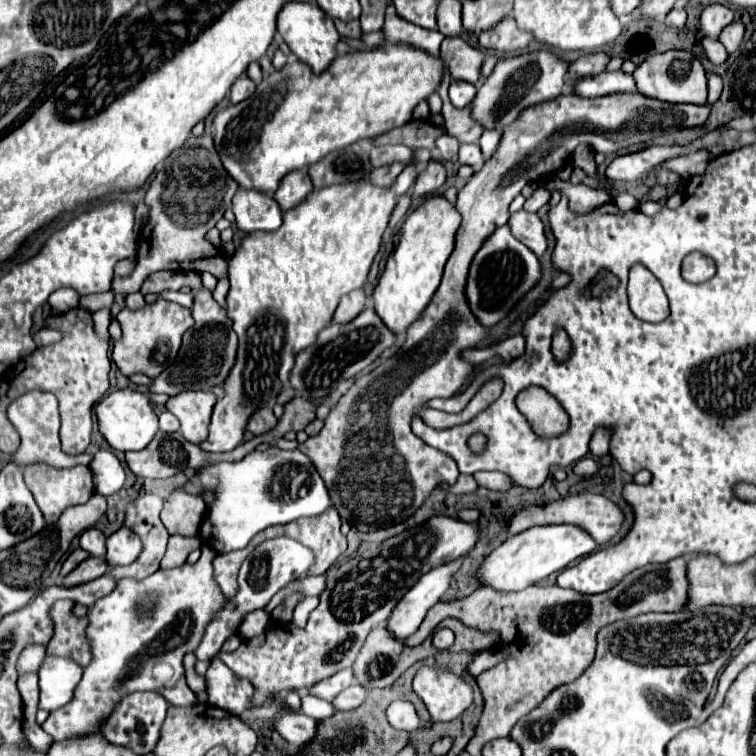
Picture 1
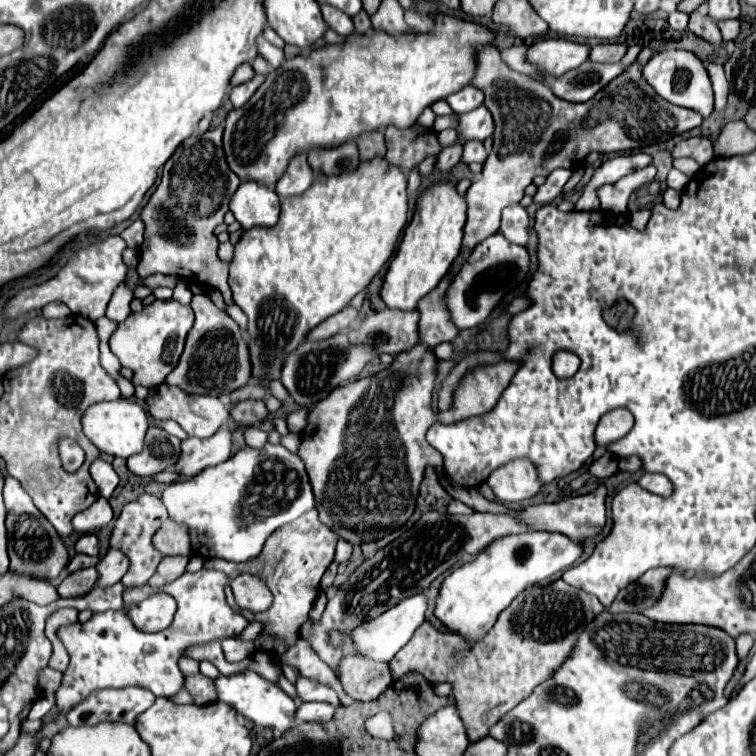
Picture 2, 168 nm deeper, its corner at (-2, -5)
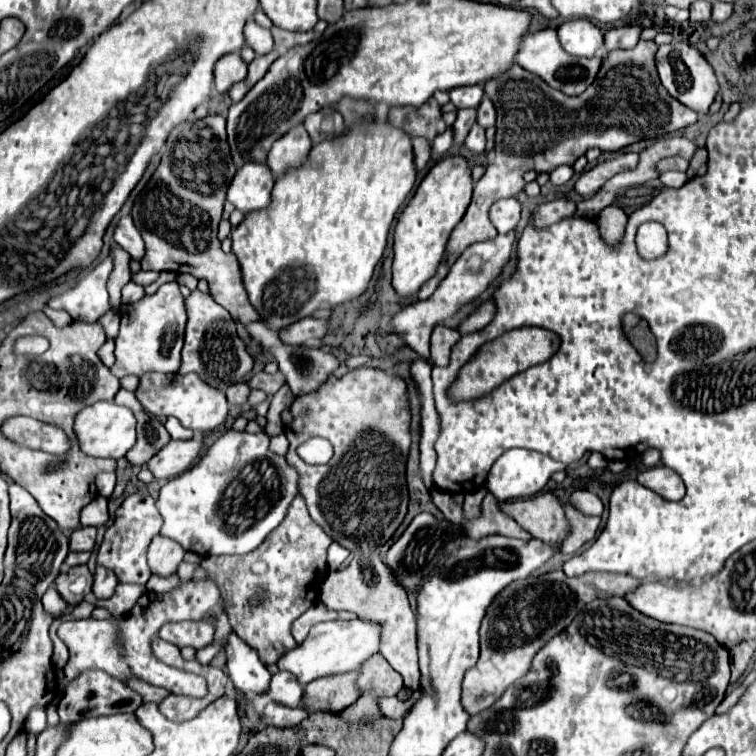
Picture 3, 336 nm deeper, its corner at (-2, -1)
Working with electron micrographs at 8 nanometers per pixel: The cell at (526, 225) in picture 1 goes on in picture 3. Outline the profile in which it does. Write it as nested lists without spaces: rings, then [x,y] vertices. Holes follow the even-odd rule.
[[[499,199],[491,205],[489,217],[499,233],[509,233],[517,229],[517,223],[521,219],[521,203],[517,199]]]

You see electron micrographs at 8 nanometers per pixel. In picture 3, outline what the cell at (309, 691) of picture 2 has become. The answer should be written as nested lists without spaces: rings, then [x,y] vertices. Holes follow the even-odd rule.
[[[279,671],[273,675],[271,685],[267,695],[283,705],[289,707],[299,707],[303,703],[303,695],[305,695],[305,687],[297,681],[297,677],[293,677],[293,673],[289,671]]]

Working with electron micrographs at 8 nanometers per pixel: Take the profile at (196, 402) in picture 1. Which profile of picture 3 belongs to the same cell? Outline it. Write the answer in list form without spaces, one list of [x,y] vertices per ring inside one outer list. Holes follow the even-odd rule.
[[[147,373],[141,377],[141,383],[135,391],[137,399],[141,401],[143,409],[155,417],[177,417],[183,427],[193,429],[197,433],[209,433],[215,427],[223,425],[229,413],[229,403],[225,399],[225,393],[219,389],[209,387],[199,375],[189,373],[189,375],[163,375],[163,373]]]

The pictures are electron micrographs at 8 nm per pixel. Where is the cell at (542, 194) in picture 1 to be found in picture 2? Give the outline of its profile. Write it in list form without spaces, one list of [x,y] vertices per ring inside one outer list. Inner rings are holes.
[[[555,169],[547,181],[537,189],[537,195],[535,195],[535,203],[537,205],[547,205],[551,203],[557,195],[561,195],[563,191],[563,185],[569,181],[571,177],[571,171],[569,169]]]

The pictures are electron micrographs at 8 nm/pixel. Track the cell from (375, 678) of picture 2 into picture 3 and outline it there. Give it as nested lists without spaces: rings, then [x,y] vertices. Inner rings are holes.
[[[359,671],[339,673],[321,677],[317,681],[311,681],[305,687],[305,707],[309,709],[333,709],[343,711],[349,707],[357,697],[361,697],[361,689],[357,689],[357,677]]]

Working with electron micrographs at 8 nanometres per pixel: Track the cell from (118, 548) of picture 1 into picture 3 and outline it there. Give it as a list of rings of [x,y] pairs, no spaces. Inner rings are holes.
[[[97,565],[95,569],[95,583],[93,583],[93,593],[97,599],[107,599],[113,595],[117,587],[117,577],[113,571],[105,569],[103,565]]]

